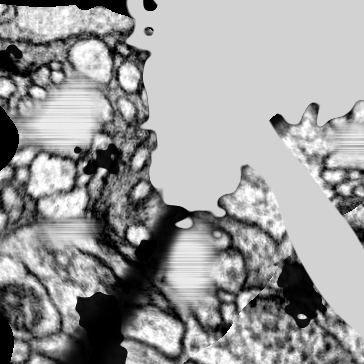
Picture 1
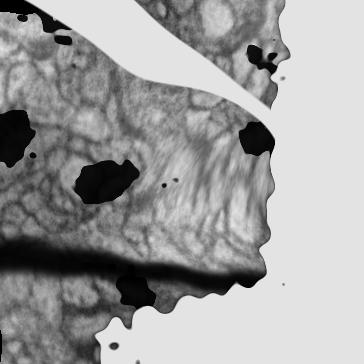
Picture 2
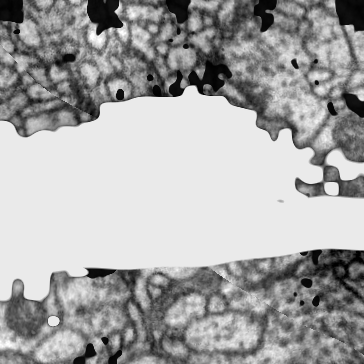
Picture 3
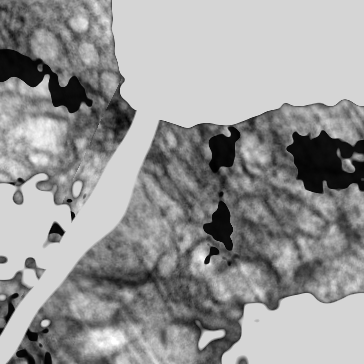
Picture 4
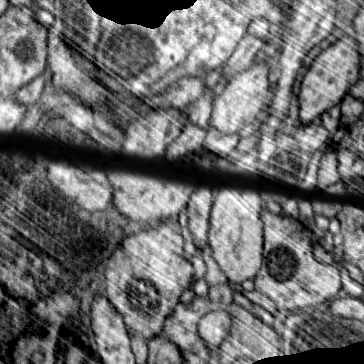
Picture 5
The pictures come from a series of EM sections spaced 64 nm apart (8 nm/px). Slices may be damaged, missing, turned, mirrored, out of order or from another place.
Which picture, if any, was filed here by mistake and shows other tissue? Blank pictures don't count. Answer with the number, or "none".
5

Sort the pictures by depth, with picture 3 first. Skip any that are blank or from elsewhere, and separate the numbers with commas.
3, 1, 4, 2

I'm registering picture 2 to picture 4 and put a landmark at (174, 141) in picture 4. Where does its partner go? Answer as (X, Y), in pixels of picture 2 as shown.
(163, 212)

